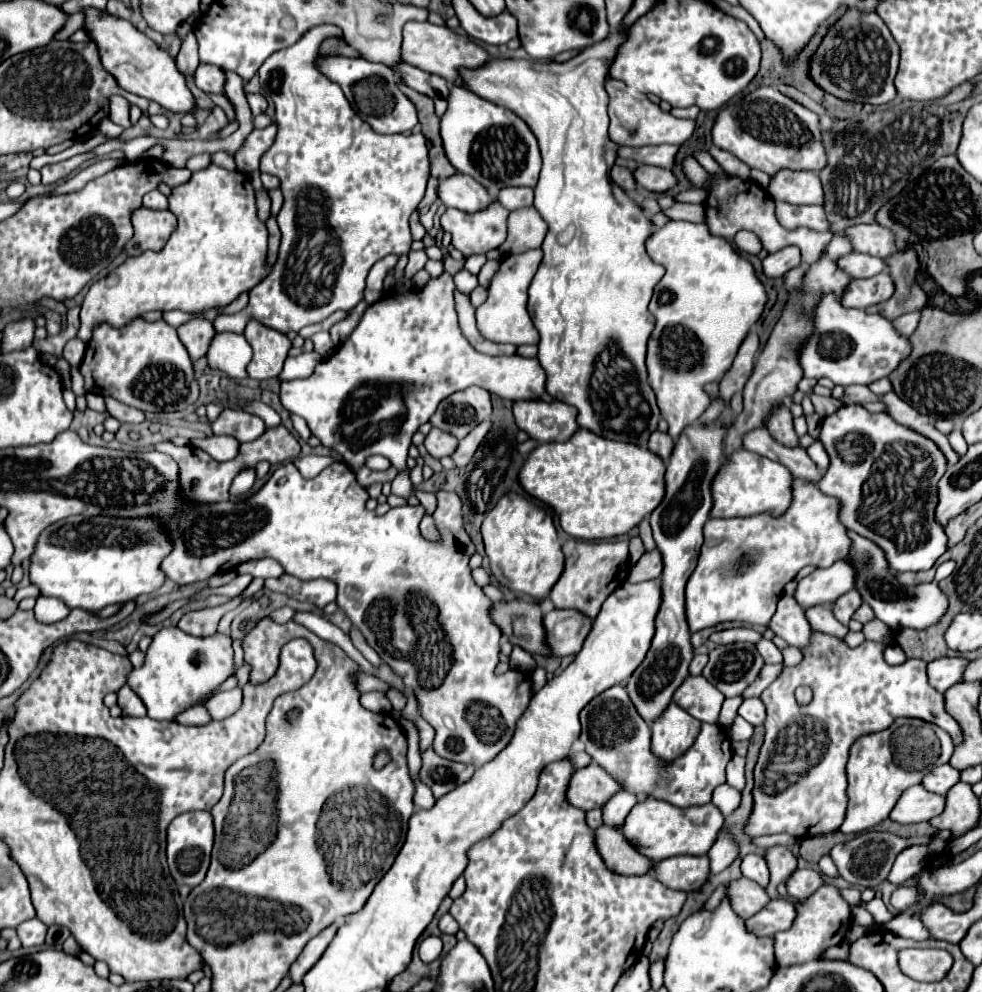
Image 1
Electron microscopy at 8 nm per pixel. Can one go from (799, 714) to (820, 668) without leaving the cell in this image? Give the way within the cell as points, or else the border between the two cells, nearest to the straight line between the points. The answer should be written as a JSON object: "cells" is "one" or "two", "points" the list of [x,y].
{"cells":"one","points":[[815,707]]}

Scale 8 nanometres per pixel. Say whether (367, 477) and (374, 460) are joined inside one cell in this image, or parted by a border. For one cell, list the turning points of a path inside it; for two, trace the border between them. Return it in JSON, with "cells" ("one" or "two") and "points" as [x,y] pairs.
{"cells":"two","points":[[365,466],[367,466],[369,469],[372,469],[373,471],[385,471],[385,469],[388,469],[392,466]]}

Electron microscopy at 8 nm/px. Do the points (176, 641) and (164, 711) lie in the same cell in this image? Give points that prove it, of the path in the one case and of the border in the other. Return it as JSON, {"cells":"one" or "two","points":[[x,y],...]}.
{"cells":"one","points":[[170,676]]}

